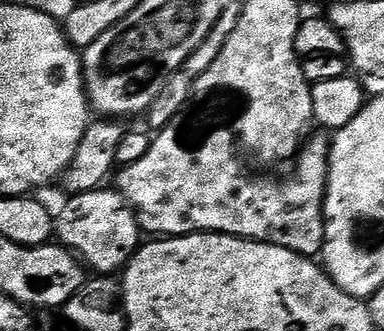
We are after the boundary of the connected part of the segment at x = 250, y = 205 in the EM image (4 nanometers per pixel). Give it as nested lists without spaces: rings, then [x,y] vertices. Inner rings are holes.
[[[163,128],[150,139],[147,154],[143,154],[139,162],[126,164],[116,173],[115,188],[136,212],[142,233],[150,237],[168,238],[190,236],[196,232],[218,232],[224,236],[238,236],[244,240],[283,246],[300,256],[317,258],[325,245],[325,191],[329,185],[330,143],[328,135],[310,135],[295,157],[290,176],[282,180],[261,180],[249,173],[245,165],[246,157],[239,151],[235,132],[217,132],[217,136],[213,136],[205,148],[201,148],[201,152],[185,152],[185,148],[177,144],[177,132],[168,132]]]

